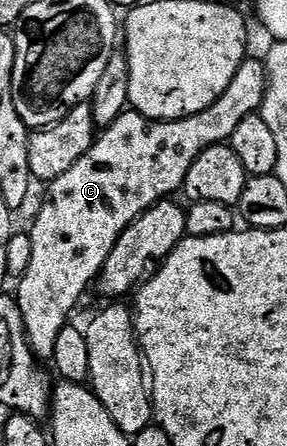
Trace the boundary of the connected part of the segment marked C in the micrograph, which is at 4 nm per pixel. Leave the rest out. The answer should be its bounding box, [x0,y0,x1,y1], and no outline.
[16,57,266,360]

